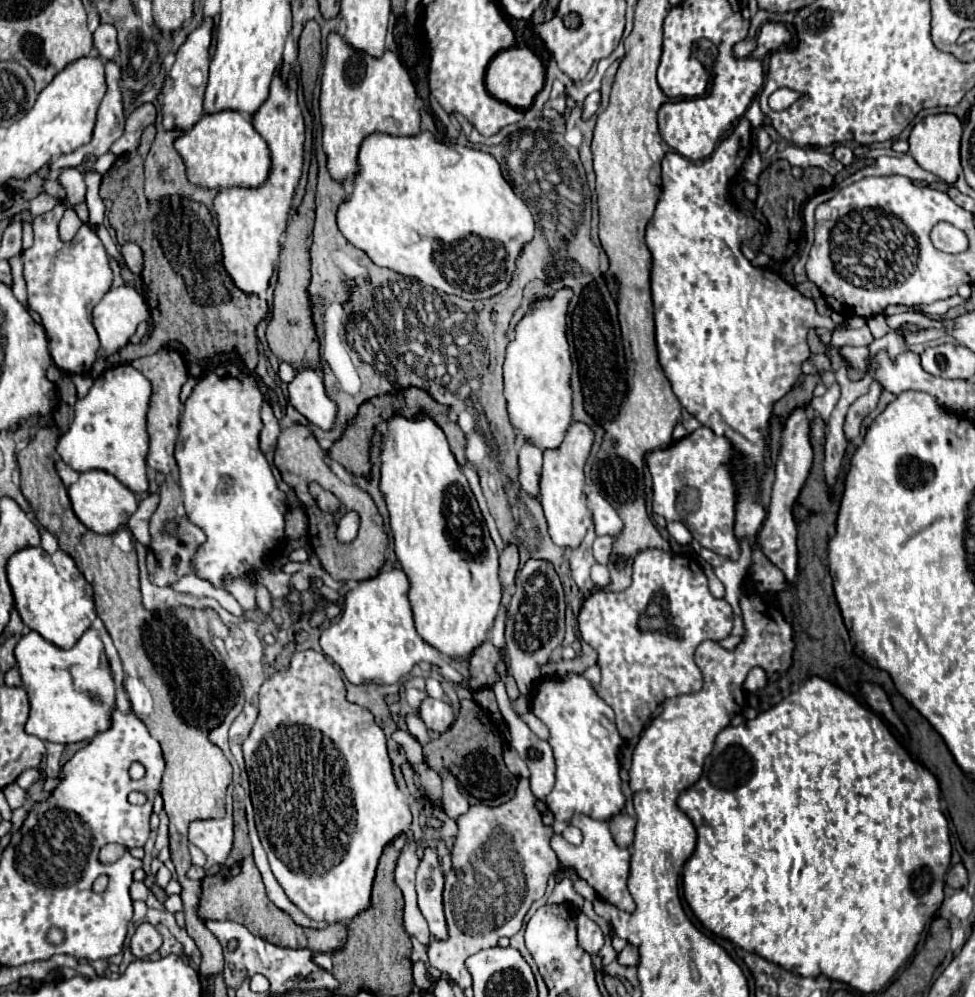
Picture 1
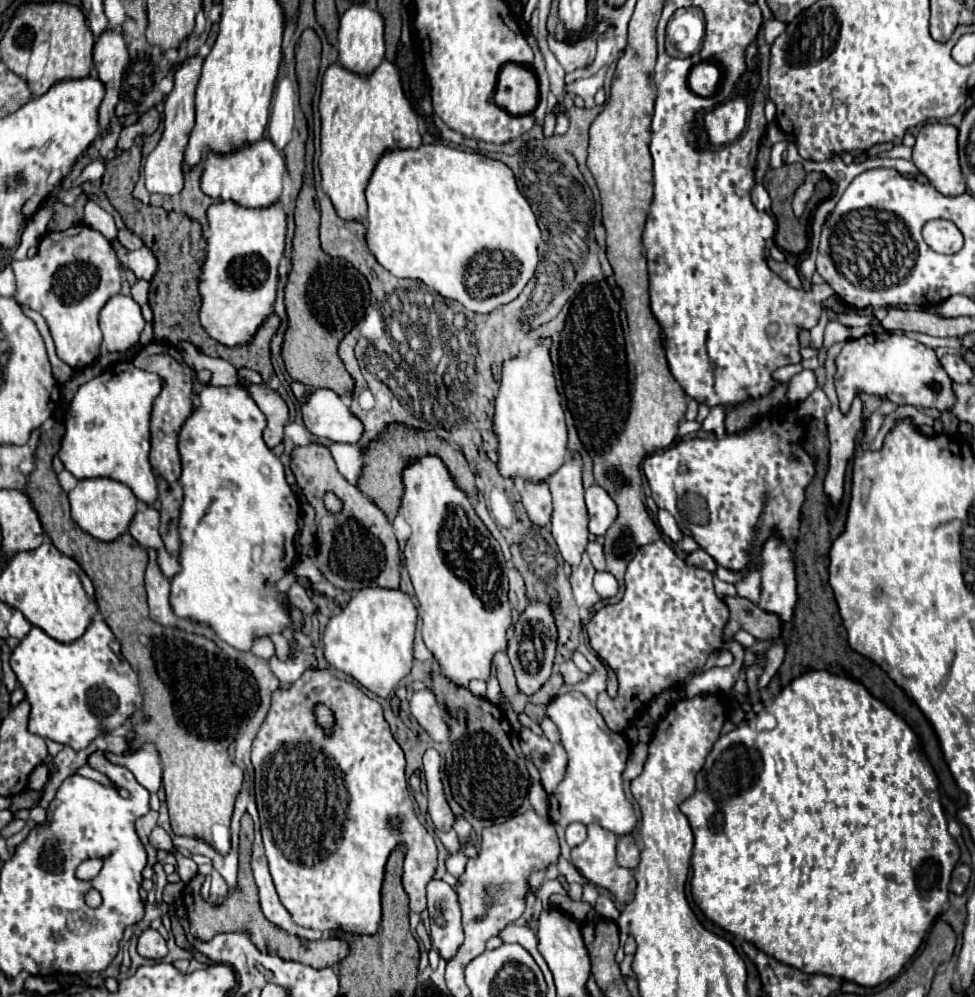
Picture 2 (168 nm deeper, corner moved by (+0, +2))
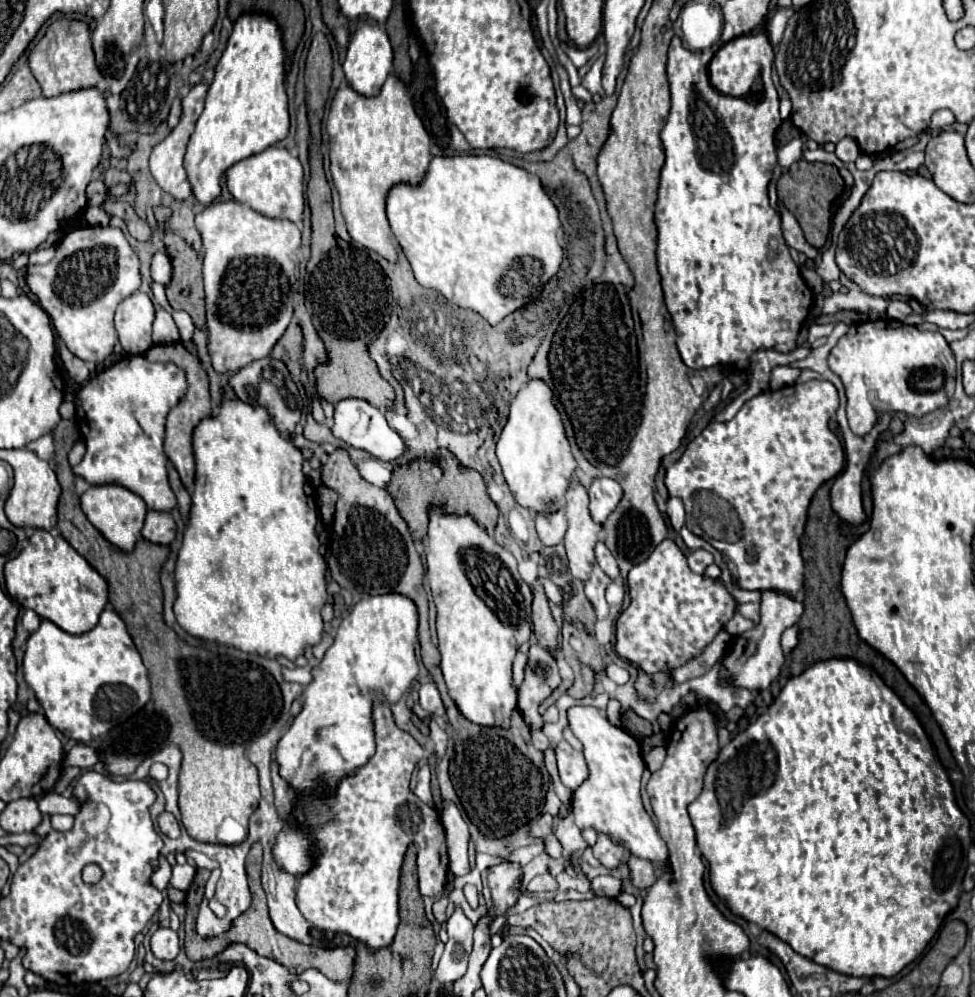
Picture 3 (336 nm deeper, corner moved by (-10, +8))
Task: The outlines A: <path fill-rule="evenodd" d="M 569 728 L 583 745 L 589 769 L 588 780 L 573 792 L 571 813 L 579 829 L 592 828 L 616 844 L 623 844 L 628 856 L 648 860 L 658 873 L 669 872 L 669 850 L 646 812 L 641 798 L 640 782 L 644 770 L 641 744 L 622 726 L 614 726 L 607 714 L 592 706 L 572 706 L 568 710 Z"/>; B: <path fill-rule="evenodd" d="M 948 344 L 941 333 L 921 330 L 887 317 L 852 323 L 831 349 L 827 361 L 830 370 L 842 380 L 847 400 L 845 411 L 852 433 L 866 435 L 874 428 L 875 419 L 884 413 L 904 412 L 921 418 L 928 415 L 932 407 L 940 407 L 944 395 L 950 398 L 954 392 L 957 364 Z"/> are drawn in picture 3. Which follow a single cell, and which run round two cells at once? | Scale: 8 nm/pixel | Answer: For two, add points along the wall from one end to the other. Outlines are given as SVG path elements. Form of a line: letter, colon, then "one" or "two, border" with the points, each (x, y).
A: one
B: one

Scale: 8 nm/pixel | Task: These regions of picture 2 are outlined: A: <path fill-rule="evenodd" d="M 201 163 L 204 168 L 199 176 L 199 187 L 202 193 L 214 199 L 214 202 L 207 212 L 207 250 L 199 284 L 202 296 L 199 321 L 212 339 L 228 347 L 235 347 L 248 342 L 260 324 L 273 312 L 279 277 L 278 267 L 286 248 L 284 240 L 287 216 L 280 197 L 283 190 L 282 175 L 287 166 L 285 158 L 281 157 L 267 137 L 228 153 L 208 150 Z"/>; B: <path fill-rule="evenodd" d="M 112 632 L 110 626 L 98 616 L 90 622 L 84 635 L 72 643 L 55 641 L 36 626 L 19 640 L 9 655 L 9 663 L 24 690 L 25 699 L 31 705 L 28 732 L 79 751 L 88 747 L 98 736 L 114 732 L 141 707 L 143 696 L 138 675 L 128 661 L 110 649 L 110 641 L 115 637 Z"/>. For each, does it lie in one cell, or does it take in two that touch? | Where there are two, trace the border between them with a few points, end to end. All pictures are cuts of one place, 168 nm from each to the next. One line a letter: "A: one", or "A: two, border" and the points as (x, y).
A: two, border (214, 200), (229, 199), (243, 206), (251, 207), (268, 206), (272, 202), (279, 200)
B: one

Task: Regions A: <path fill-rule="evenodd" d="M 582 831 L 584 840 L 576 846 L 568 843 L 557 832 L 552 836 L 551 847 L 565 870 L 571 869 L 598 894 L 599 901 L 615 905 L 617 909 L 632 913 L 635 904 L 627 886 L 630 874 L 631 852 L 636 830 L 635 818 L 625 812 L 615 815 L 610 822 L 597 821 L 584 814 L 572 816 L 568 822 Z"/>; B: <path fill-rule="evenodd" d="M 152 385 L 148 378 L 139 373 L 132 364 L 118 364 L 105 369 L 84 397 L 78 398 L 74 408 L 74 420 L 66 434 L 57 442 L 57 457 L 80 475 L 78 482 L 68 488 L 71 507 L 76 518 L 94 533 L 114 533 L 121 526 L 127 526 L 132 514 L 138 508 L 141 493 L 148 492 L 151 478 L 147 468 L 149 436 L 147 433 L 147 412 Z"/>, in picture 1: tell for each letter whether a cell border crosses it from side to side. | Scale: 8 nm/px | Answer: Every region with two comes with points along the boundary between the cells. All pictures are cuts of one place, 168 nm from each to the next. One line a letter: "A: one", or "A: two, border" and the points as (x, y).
A: two, border (609, 822), (608, 827), (612, 839), (621, 848), (629, 849)
B: two, border (79, 474), (94, 468), (105, 470), (113, 474), (137, 495)

